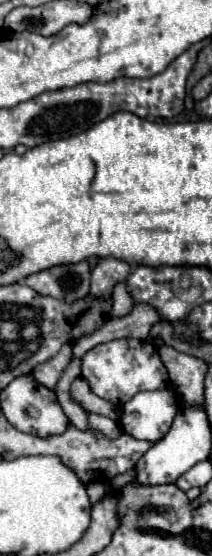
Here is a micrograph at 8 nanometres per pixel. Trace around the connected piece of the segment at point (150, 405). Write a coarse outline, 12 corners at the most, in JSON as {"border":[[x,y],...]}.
{"border":[[172,388],[138,392],[122,406],[120,426],[158,442],[172,426]]}

